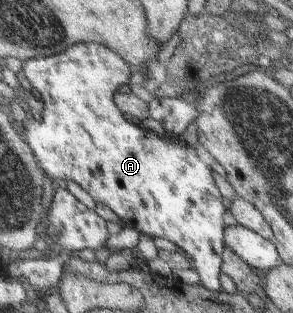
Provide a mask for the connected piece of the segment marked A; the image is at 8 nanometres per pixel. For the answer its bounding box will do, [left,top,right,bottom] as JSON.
[23,42,231,291]

